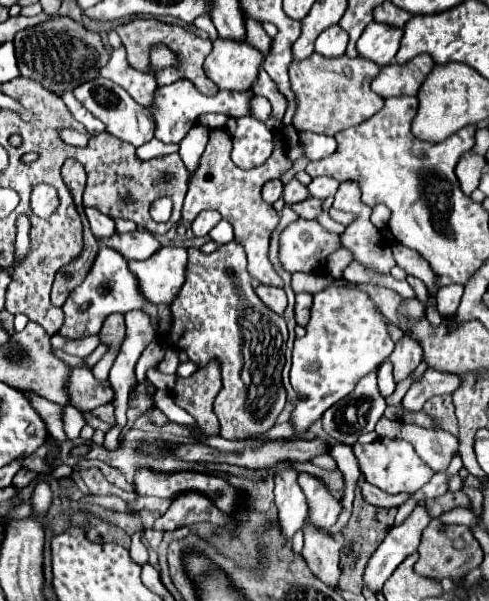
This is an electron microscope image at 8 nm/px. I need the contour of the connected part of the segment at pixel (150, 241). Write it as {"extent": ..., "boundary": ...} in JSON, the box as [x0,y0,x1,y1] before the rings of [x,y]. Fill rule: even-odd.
{"extent":[98,230,162,260],"boundary":[[[136,230],[132,234],[118,234],[116,232],[116,234],[112,234],[112,238],[98,240],[98,242],[104,242],[106,246],[118,250],[126,260],[146,260],[154,252],[158,252],[162,246],[156,240],[156,236],[146,230]]]}

